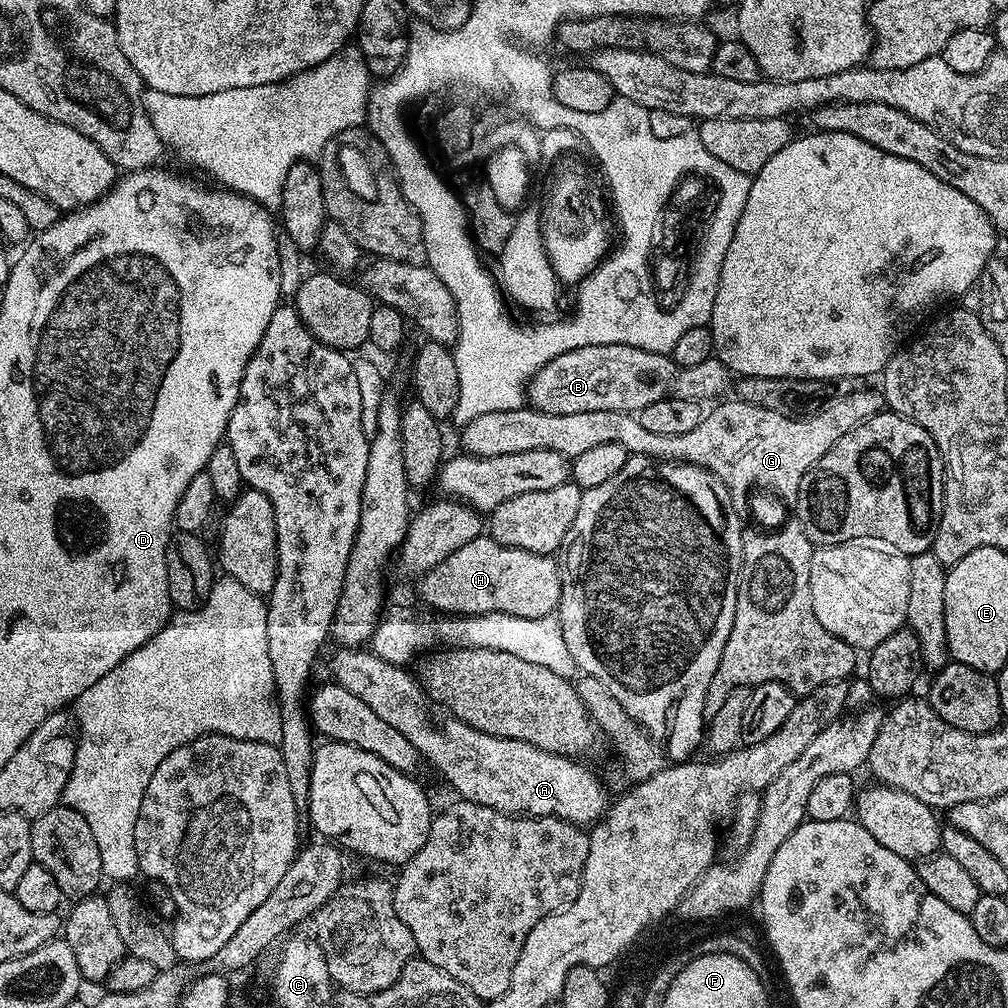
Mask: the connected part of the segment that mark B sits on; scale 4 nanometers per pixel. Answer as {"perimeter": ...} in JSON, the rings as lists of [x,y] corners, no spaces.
{"perimeter":[[[591,344],[550,358],[528,382],[526,400],[546,414],[586,414],[586,410],[618,410],[639,414],[650,402],[672,392],[678,369],[671,355],[625,344]]]}

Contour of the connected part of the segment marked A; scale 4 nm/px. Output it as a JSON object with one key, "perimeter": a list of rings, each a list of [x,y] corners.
{"perimeter":[[[340,646],[335,649],[328,668],[332,671],[331,679],[341,684],[350,694],[362,698],[378,718],[394,726],[398,734],[403,734],[425,761],[428,760],[444,775],[444,780],[456,791],[455,795],[462,800],[469,800],[482,806],[490,806],[499,812],[511,812],[525,816],[557,816],[569,820],[572,824],[591,826],[604,815],[610,804],[610,796],[604,793],[600,780],[579,759],[570,756],[550,754],[538,750],[521,740],[498,738],[494,734],[482,734],[474,726],[466,726],[457,716],[448,713],[441,704],[435,704],[424,691],[419,679],[407,671],[407,667],[391,664],[378,658],[370,650],[360,646]]]}

